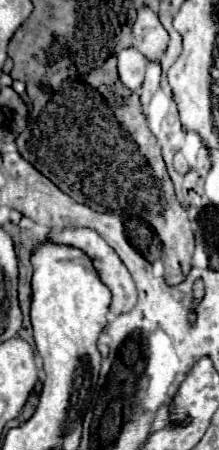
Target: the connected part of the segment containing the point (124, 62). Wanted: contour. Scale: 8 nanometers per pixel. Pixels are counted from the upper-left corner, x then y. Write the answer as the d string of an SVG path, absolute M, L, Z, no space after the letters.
M126 48L126 50L118 52L118 78L120 78L120 82L130 90L138 90L144 80L146 64L148 62L144 60L144 56L140 56L140 52L136 48Z

